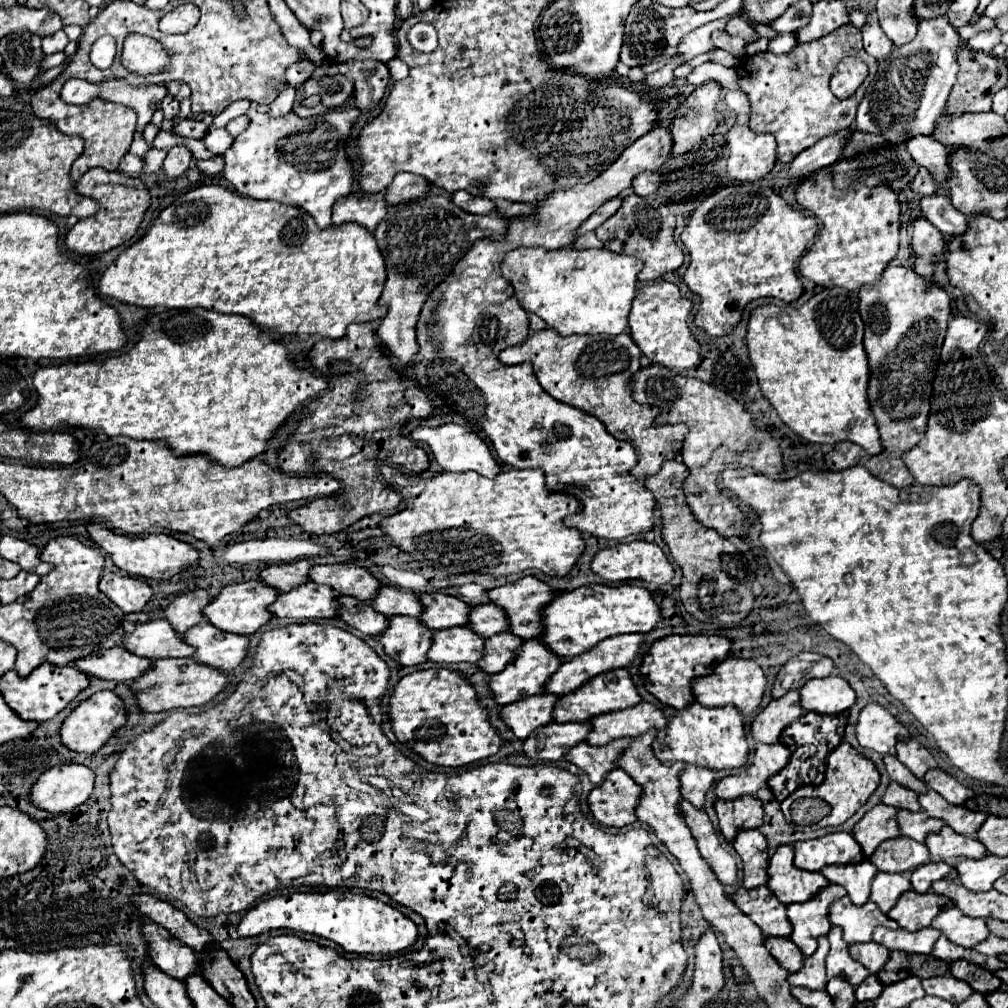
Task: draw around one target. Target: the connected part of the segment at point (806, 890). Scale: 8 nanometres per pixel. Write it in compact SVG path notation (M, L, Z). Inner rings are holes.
M780 845L776 849L768 867L768 875L768 887L784 905L804 903L828 885L828 879L824 879L822 873L804 871L794 865L792 845Z

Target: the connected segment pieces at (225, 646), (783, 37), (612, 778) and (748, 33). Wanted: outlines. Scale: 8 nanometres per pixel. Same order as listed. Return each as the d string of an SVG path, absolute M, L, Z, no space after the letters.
M200 621L196 627L190 627L182 635L182 639L196 649L194 659L198 663L218 669L222 673L236 669L246 657L248 637L224 633L214 625L208 625L206 621Z
M779 33L777 37L769 41L767 51L775 55L782 55L782 53L791 50L791 44L797 44L794 33Z
M612 769L604 777L604 783L590 791L588 807L602 825L626 827L636 823L636 805L640 793L642 789L626 771Z
M734 17L728 21L726 25L726 31L730 35L738 35L738 37L744 37L744 39L752 39L756 35L756 31L742 19L742 17Z

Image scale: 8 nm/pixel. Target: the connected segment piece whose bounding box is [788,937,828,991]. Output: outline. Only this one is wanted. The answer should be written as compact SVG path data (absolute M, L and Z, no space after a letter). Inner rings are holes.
M820 937L818 939L818 949L814 955L804 959L804 965L800 971L788 975L790 985L806 987L806 989L824 989L828 979L826 979L826 969L824 969L824 959L828 955L828 939Z

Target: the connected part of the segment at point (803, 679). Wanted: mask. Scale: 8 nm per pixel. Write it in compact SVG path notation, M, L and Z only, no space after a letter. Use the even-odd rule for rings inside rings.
M800 653L780 667L772 685L772 697L782 697L790 689L800 689L814 677L828 677L832 675L832 669L832 659L818 653Z

